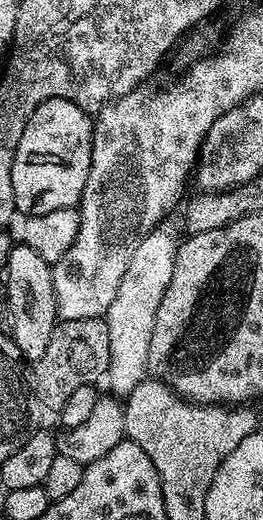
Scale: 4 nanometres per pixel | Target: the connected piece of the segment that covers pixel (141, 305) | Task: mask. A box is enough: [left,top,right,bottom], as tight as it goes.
[106,223,178,399]

